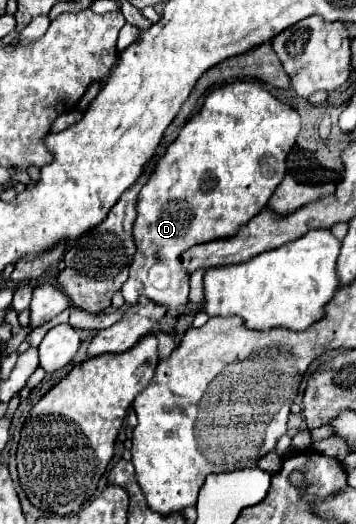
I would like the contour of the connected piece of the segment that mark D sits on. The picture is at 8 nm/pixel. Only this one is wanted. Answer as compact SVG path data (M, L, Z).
M235 82L213 90L203 108L181 128L179 136L159 162L153 178L139 192L137 220L133 226L137 252L129 266L129 280L121 288L125 302L134 305L139 296L147 296L151 302L169 310L185 306L189 296L189 274L183 272L181 254L195 244L235 236L241 224L247 224L267 206L273 190L283 180L285 158L293 148L299 130L299 114L255 82Z

